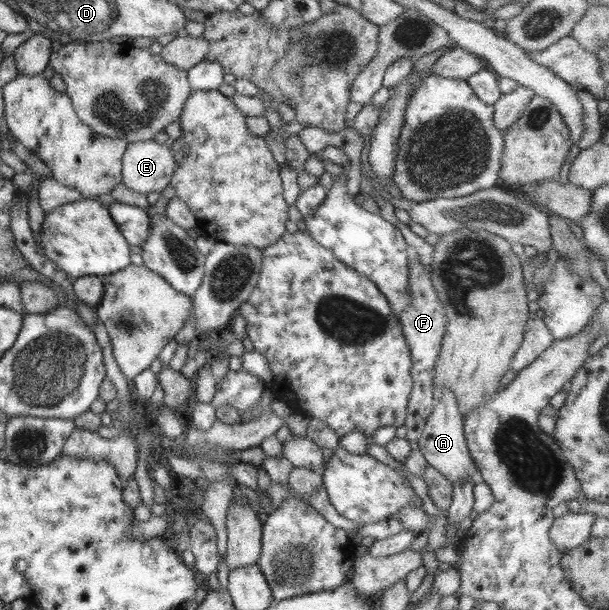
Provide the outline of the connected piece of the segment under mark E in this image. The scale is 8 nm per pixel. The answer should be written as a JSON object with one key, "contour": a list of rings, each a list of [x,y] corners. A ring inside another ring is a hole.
{"contour":[[[154,138],[127,145],[122,157],[124,186],[138,193],[162,192],[170,186],[177,169],[171,143],[157,143]]]}

